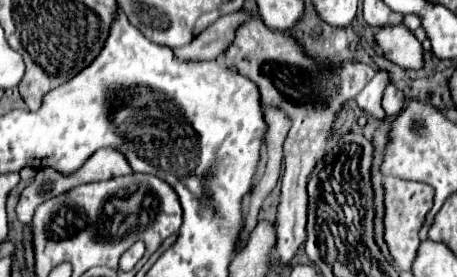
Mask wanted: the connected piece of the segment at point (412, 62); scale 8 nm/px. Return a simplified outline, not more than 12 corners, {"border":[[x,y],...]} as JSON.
{"border":[[404,26],[374,28],[400,68],[422,68],[422,44]]}

